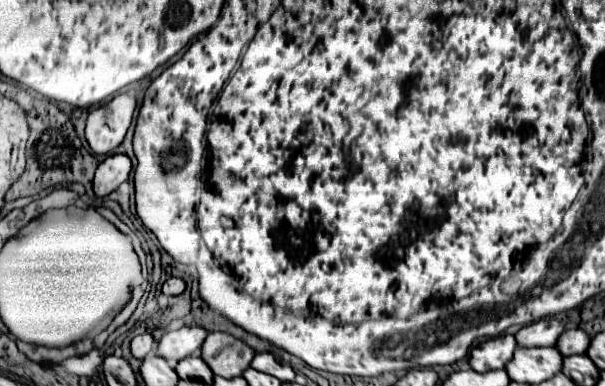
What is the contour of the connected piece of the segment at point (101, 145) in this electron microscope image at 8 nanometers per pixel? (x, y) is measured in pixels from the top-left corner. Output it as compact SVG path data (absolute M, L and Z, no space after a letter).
M121 93L89 113L85 137L97 155L109 155L123 141L131 125L135 105L135 97Z

